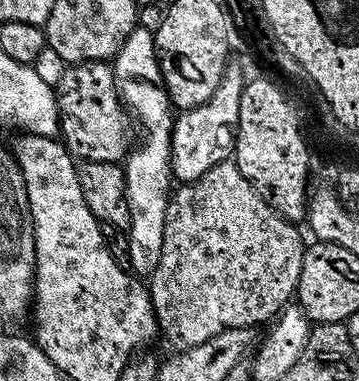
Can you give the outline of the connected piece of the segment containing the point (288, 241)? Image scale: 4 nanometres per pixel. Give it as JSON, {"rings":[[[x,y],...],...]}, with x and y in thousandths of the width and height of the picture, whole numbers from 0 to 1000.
{"rings":[[[646,423],[591,433],[554,470],[504,483],[462,535],[446,685],[412,732],[448,887],[462,887],[485,921],[510,921],[568,906],[579,885],[602,885],[624,864],[749,850],[822,782],[830,759],[836,696],[852,661],[830,604],[752,546]]]}

